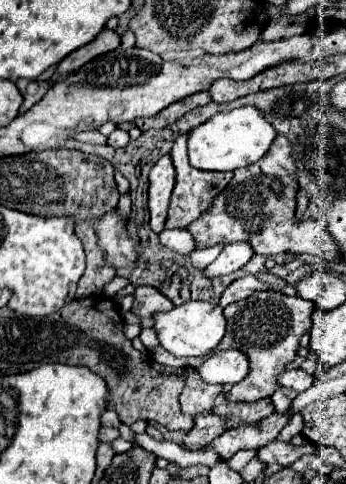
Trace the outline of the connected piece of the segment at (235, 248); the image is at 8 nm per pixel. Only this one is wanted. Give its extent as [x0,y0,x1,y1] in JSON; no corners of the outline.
[202,242,254,278]

